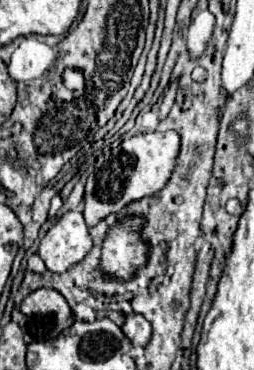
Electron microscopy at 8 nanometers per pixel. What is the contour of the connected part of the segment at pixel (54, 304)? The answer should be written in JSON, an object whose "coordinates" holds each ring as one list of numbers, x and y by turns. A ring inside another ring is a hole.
{"coordinates":[[49,288,31,292,23,300,21,312,25,314,25,334,31,342,53,340,75,322,75,316,65,298,57,290]]}

